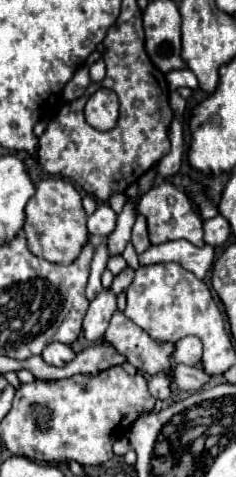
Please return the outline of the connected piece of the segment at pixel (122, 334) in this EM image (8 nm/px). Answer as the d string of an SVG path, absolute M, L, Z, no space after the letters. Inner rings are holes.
M119 310L113 314L103 341L107 341L111 347L123 353L127 361L141 373L167 375L171 371L173 345L171 343L159 345Z

